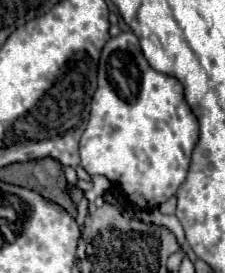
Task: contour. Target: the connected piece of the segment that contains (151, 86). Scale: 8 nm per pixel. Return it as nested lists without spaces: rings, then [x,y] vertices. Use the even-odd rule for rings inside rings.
[[[128,31],[128,33],[120,33],[118,37],[112,37],[104,49],[102,49],[102,57],[100,57],[100,63],[98,63],[98,87],[96,87],[96,93],[92,97],[92,107],[90,107],[90,119],[88,119],[88,125],[86,125],[86,131],[82,133],[82,139],[80,139],[80,159],[82,159],[82,167],[86,169],[88,175],[104,175],[108,177],[112,183],[118,183],[126,189],[126,195],[128,199],[138,207],[138,209],[156,209],[160,207],[164,201],[168,201],[170,197],[176,195],[180,183],[184,183],[186,175],[188,175],[188,163],[192,161],[192,147],[196,147],[196,135],[200,135],[200,127],[196,127],[196,117],[192,115],[190,107],[186,105],[184,97],[182,97],[182,85],[174,79],[174,77],[168,77],[168,75],[162,75],[158,71],[154,71],[148,61],[144,59],[144,53],[140,49],[140,43],[138,43],[138,37]]]

